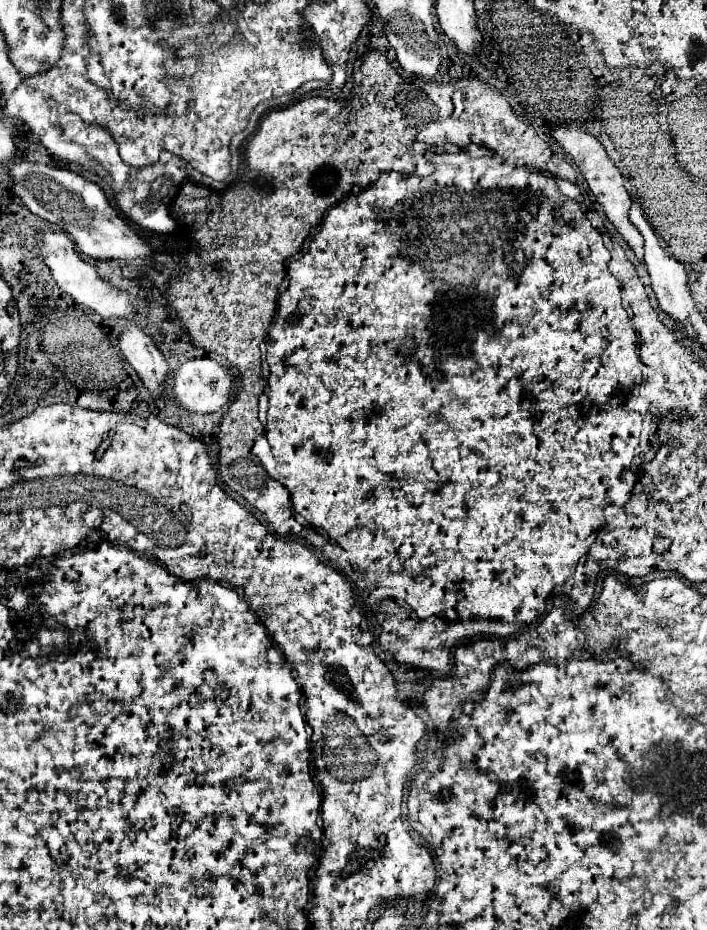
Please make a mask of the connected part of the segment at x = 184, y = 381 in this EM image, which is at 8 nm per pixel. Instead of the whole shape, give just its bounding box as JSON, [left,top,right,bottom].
[172,357,234,413]

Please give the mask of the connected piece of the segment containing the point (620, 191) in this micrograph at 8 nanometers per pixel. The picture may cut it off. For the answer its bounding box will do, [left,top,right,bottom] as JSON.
[552,125,644,263]

